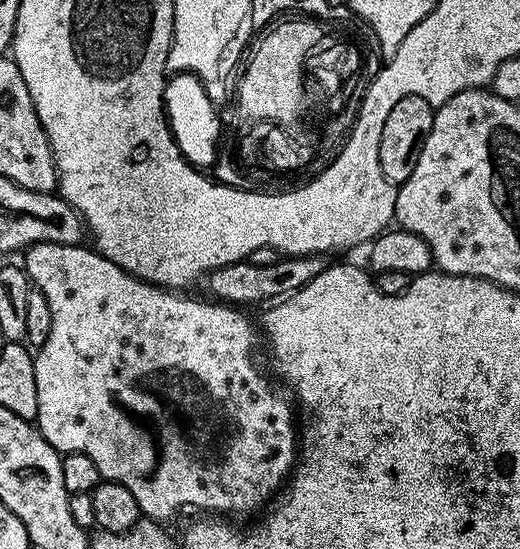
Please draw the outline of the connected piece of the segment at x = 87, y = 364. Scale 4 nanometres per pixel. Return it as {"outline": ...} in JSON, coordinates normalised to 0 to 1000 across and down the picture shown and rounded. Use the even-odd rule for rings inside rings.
{"outline":[[[63,444],[44,461],[42,486],[67,530],[83,536],[88,550],[96,550],[100,581],[96,616],[88,616],[65,648],[65,696],[73,696],[73,754],[65,767],[69,778],[110,823],[165,827],[165,834],[175,834],[181,849],[188,849],[198,872],[242,885],[242,893],[258,900],[271,934],[283,945],[323,951],[337,933],[346,933],[352,925],[387,925],[392,931],[387,934],[392,936],[448,933],[454,940],[469,940],[475,933],[498,934],[525,909],[527,900],[540,894],[573,836],[573,772],[569,780],[569,758],[562,752],[563,730],[556,716],[537,698],[521,699],[492,658],[494,592],[490,597],[462,570],[467,566],[460,559],[429,550],[398,554],[392,546],[367,546],[354,539],[362,536],[338,528],[302,525],[235,492],[175,450],[162,450],[154,444]]]}

